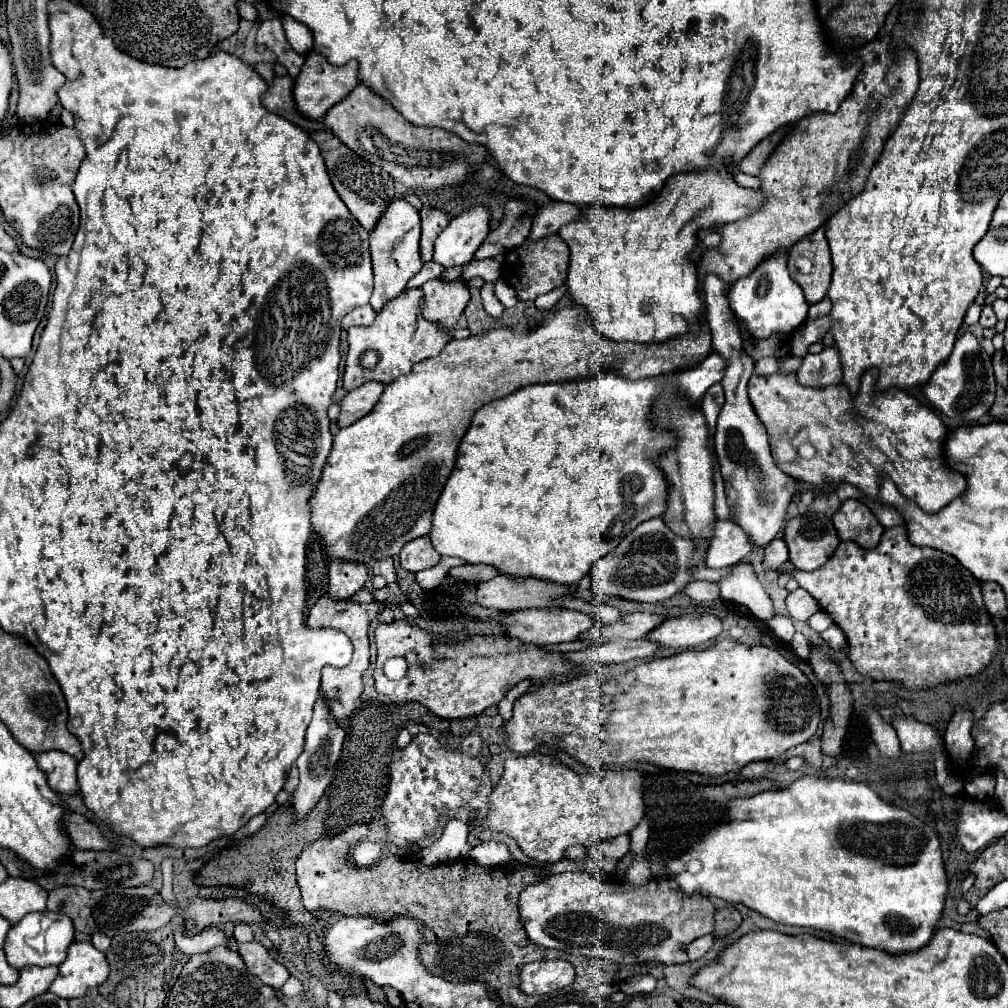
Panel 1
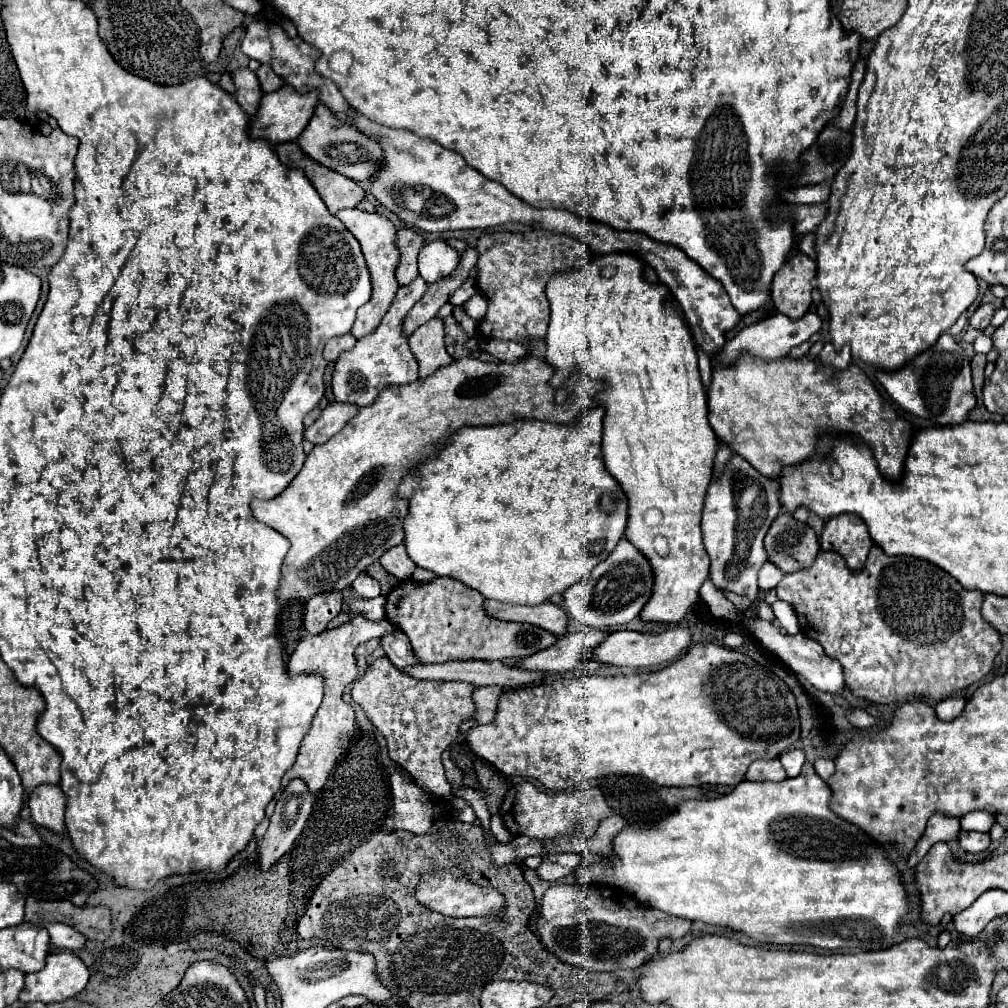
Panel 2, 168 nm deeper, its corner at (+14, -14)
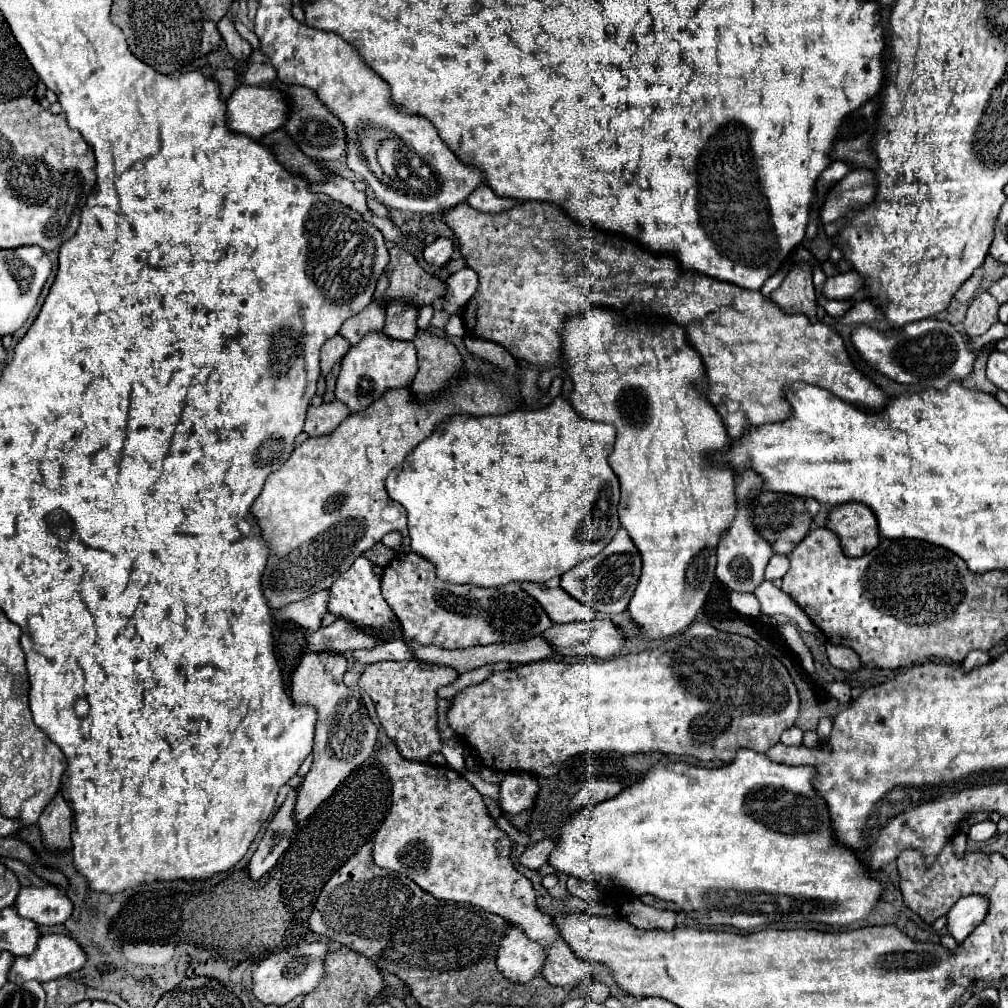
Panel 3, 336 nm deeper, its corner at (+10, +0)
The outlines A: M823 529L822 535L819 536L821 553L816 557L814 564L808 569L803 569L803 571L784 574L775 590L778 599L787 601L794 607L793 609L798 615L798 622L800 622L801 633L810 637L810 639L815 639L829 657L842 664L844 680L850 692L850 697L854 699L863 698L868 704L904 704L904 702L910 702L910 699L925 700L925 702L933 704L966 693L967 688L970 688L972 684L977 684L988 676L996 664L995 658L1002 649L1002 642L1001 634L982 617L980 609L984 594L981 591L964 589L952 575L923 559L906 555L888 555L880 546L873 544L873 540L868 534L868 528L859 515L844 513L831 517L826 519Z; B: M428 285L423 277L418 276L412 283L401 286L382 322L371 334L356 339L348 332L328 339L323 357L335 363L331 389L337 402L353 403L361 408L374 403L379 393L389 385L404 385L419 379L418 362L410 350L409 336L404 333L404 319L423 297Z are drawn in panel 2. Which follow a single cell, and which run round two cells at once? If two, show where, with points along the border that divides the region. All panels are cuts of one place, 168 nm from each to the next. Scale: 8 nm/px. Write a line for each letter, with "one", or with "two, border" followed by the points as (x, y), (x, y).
A: two, border (873, 544), (859, 569), (849, 568), (834, 550), (821, 550)
B: two, border (357, 339), (353, 347), (344, 350), (334, 362)

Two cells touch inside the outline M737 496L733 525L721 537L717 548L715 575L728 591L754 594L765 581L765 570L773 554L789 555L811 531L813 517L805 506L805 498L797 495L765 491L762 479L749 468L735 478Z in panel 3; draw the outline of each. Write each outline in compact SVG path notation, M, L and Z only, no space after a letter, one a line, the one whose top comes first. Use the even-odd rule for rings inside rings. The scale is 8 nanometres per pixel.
M749 468L735 478L736 513L733 525L730 525L730 529L724 533L719 542L715 568L716 581L723 584L728 591L754 594L755 589L765 581L765 570L772 558L773 549L768 541L756 532L756 528L753 528L751 521L753 510L750 507L750 499L764 490L762 479Z
M764 490L750 499L750 507L753 510L753 528L756 528L756 532L772 546L773 554L789 555L811 531L813 517L806 510L804 497Z

